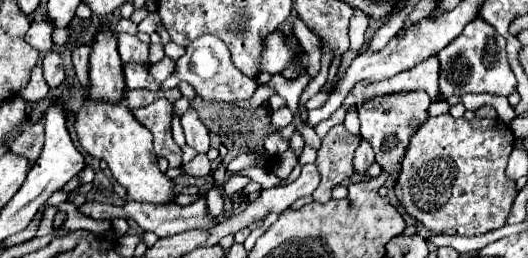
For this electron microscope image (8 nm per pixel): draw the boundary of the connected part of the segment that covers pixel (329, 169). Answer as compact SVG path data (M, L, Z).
M335 125L321 139L321 149L317 151L317 161L315 161L321 175L321 183L313 193L313 199L317 203L327 203L331 199L331 189L355 173L353 153L359 141L361 139L347 133L343 125Z

